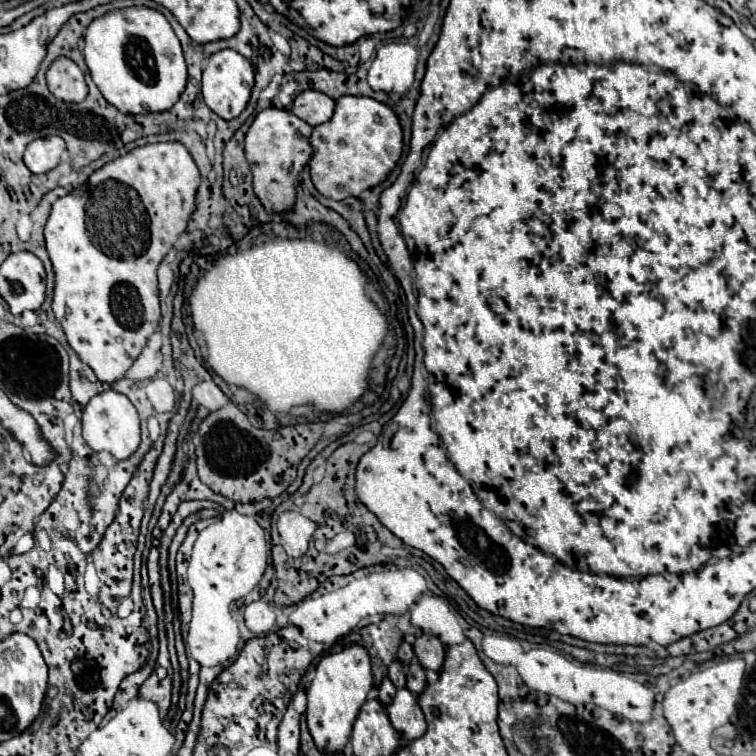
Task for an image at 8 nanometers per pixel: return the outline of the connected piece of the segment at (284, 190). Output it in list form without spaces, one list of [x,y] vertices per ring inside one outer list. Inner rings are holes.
[[[268,107],[268,109],[260,111],[254,117],[254,123],[250,125],[250,129],[246,133],[246,159],[250,163],[252,177],[254,177],[254,193],[258,195],[258,199],[266,207],[266,211],[270,211],[270,213],[282,213],[282,211],[286,211],[286,209],[290,209],[294,205],[296,177],[302,171],[302,167],[310,161],[310,157],[312,157],[312,145],[308,141],[310,133],[312,133],[312,127],[306,121],[302,121],[300,117],[296,117],[288,109]]]

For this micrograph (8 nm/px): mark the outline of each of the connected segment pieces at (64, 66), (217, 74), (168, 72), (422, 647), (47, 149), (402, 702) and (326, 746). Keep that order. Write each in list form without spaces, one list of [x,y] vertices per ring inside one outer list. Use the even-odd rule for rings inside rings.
[[[56,57],[56,61],[52,61],[52,65],[46,71],[46,81],[48,81],[50,93],[56,99],[62,99],[68,103],[80,103],[86,99],[88,87],[84,81],[84,73],[68,57]]]
[[[222,49],[218,53],[214,53],[208,59],[208,67],[202,73],[200,82],[202,97],[206,101],[206,105],[222,119],[234,119],[238,117],[248,99],[250,99],[250,91],[254,87],[254,69],[250,65],[250,61],[246,57],[242,57],[238,51],[234,49]]]
[[[152,7],[112,9],[84,31],[84,59],[104,99],[122,113],[170,109],[186,87],[186,63],[168,19]]]
[[[422,633],[422,635],[416,637],[414,653],[416,653],[416,657],[418,657],[418,661],[420,661],[422,667],[438,671],[442,667],[442,663],[444,663],[446,647],[442,645],[442,641],[436,635]]]
[[[40,137],[26,147],[24,163],[32,173],[48,173],[60,163],[64,149],[62,137]]]
[[[398,689],[396,697],[392,699],[392,703],[386,707],[386,713],[394,725],[394,729],[408,741],[418,739],[424,735],[426,729],[426,719],[424,713],[418,705],[418,699],[412,691]]]
[[[350,643],[342,651],[320,659],[320,663],[316,665],[316,677],[312,679],[306,691],[308,693],[306,721],[314,737],[314,743],[322,753],[330,755],[344,749],[352,733],[352,723],[360,707],[364,705],[370,689],[372,689],[372,665],[370,665],[368,649],[364,649],[362,645]]]

